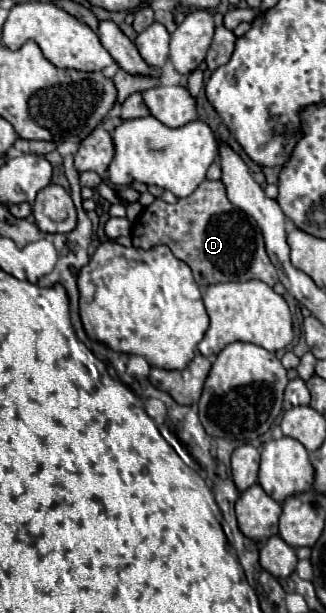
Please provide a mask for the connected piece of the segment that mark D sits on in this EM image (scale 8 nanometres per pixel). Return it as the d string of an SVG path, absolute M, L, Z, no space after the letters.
M203 180L191 196L179 198L177 204L167 204L157 198L135 220L131 238L133 246L143 250L167 244L171 252L193 270L199 286L245 280L261 280L275 286L279 282L277 270L265 252L257 222L227 200L225 184L221 180Z

